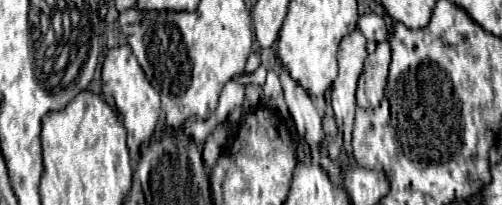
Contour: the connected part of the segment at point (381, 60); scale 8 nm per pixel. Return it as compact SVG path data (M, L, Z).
M382 41L374 53L370 53L364 61L364 71L358 81L356 101L360 107L378 107L384 99L384 87L388 79L388 67L390 67L392 49L388 41Z

